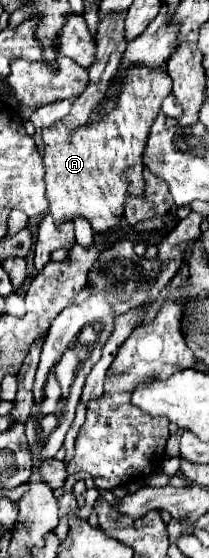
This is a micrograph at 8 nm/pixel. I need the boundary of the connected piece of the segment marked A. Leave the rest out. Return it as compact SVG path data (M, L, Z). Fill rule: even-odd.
M145 66L129 68L121 72L121 92L117 96L117 108L107 114L99 116L97 122L87 122L85 126L77 128L75 132L69 132L69 128L63 122L53 124L51 128L43 130L43 142L45 142L45 184L47 184L47 200L49 200L49 212L55 220L55 224L73 222L75 218L89 220L93 232L97 236L113 234L123 224L123 210L125 210L125 198L131 194L135 198L145 196L145 180L143 180L143 152L147 144L147 136L151 130L153 120L161 114L161 102L165 96L171 94L171 78L161 68L149 70Z

